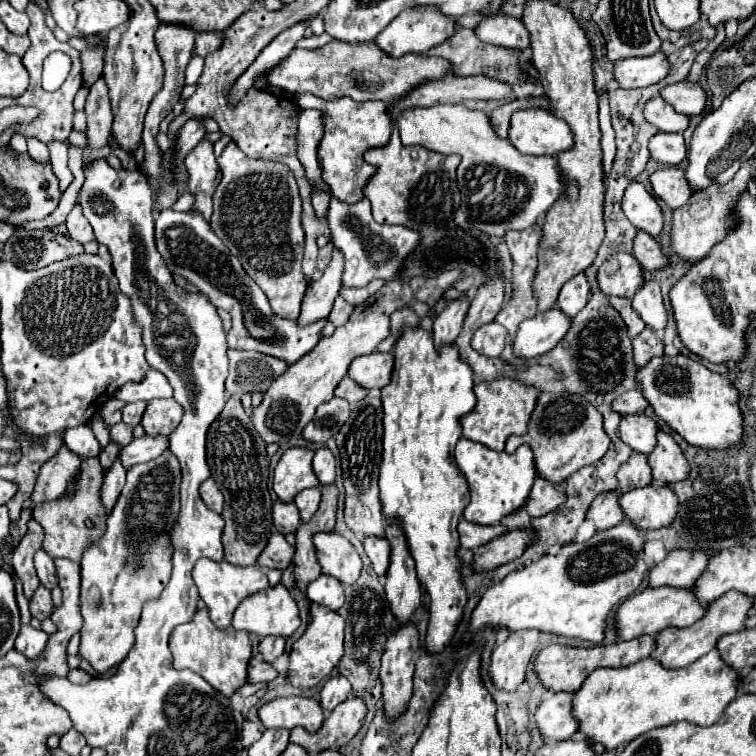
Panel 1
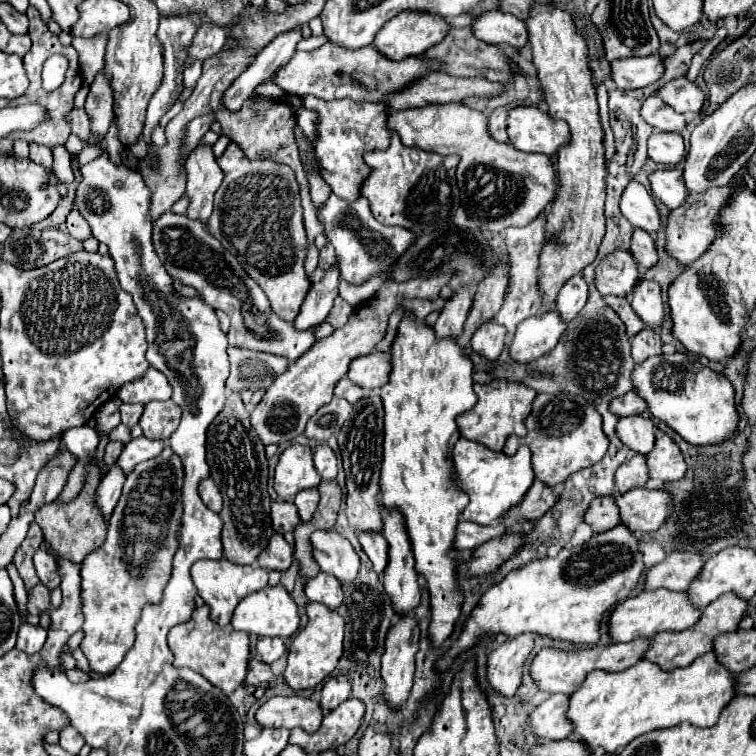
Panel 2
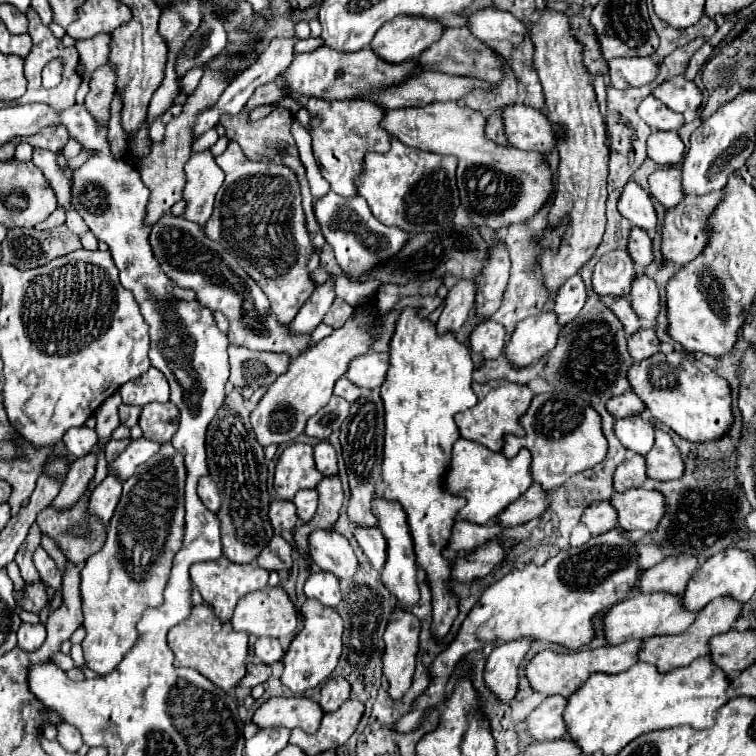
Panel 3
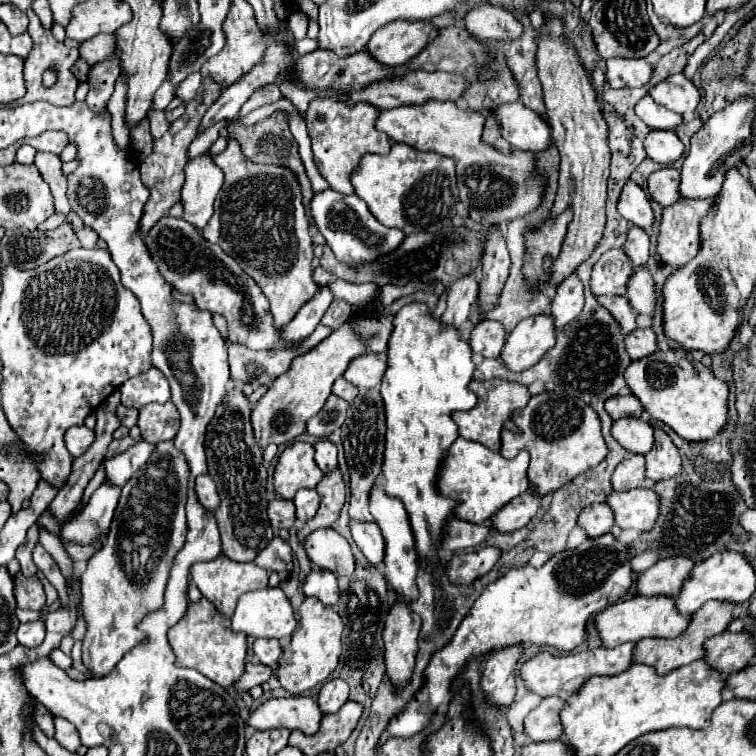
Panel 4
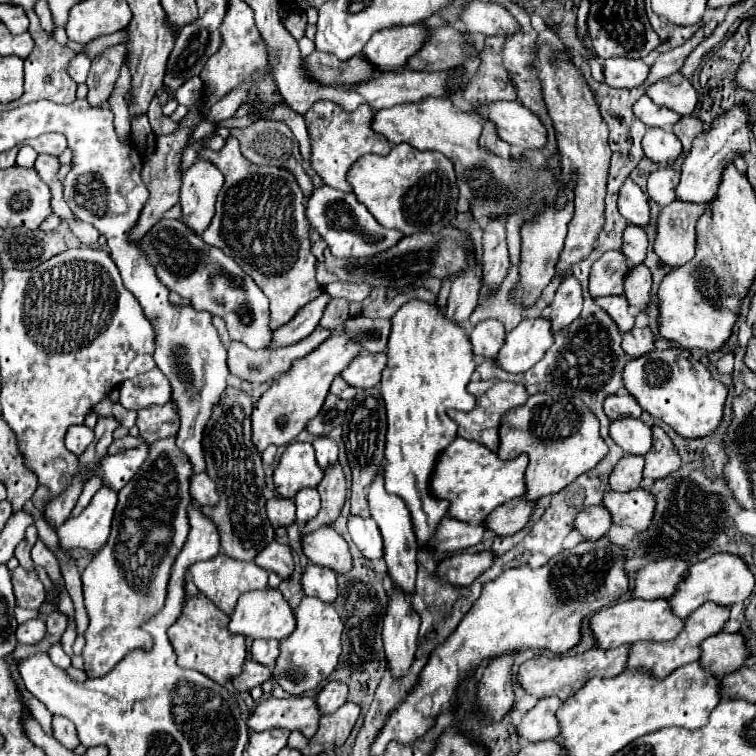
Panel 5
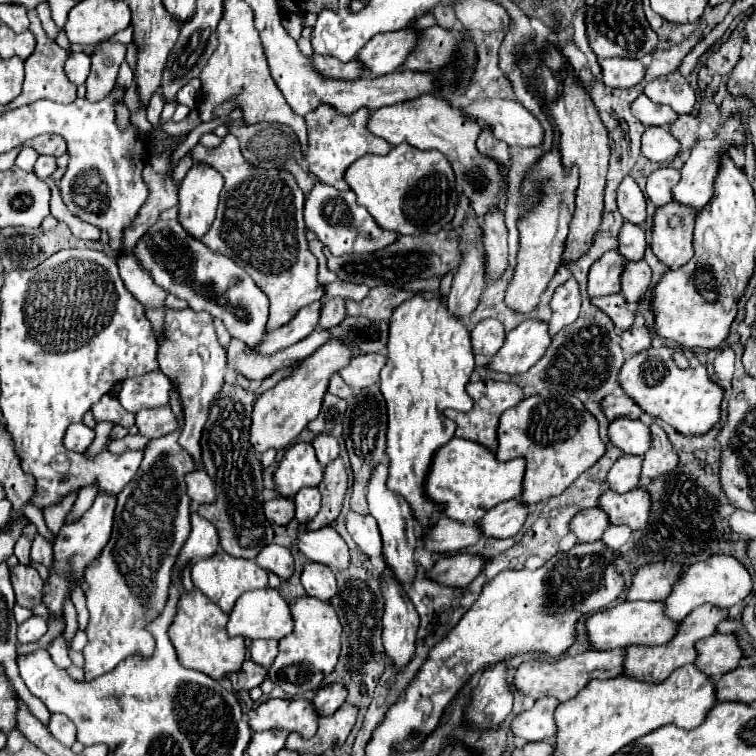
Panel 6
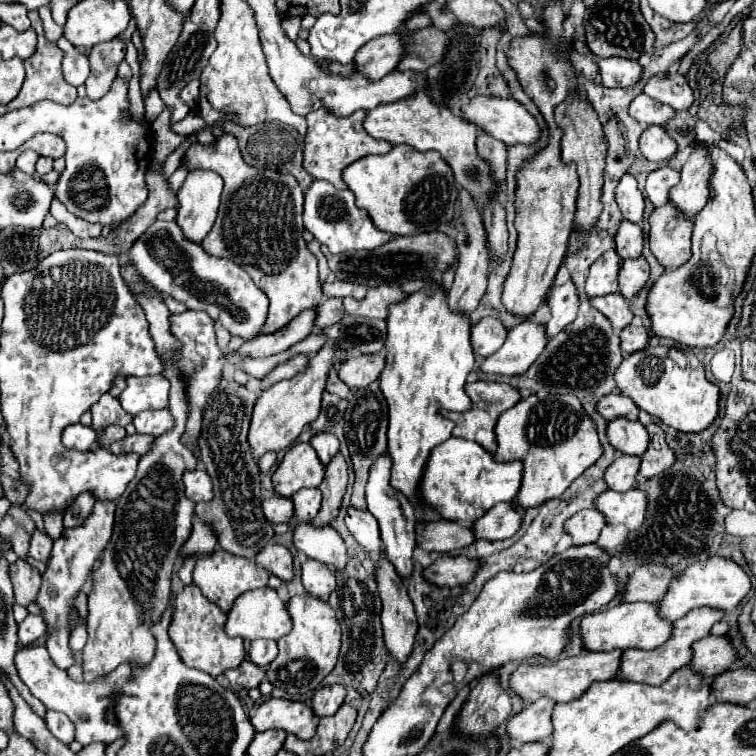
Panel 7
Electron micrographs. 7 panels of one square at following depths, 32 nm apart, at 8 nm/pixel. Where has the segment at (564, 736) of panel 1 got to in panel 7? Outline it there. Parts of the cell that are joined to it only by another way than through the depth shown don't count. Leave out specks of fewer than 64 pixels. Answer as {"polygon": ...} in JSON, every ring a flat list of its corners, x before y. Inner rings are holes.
{"polygon":[[542,698,538,702,532,702,530,706,522,708,516,716,512,716,506,722,506,732,510,740,518,742,536,742,542,738,550,738,550,714,552,714,554,702,548,698]]}

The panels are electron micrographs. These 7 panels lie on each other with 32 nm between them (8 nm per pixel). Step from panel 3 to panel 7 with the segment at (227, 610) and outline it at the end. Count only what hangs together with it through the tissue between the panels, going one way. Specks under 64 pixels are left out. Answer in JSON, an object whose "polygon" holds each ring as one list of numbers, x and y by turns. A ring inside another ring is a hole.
{"polygon":[[216,548,212,554,208,556,202,556,198,562,196,562,196,568,194,568,194,582,200,586,202,594,214,602,216,606,220,606,224,612,228,612,234,604,234,600,248,592,248,590,256,590,256,588,264,588,268,584,268,578,270,574,258,566,254,560,248,560,248,558,242,558,242,556,234,556,222,548]]}

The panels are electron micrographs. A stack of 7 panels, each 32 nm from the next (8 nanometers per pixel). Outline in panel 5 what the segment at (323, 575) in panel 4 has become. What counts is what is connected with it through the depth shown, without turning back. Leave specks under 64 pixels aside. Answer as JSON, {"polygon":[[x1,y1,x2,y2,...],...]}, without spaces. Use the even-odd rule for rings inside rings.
{"polygon":[[308,564,302,574,302,588,306,596,316,596,322,602,334,602,338,596,336,574,324,566]]}

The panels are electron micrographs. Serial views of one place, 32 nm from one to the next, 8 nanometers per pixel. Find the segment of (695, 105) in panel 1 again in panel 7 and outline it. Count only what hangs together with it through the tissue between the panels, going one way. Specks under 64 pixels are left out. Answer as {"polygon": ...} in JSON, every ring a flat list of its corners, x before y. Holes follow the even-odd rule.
{"polygon":[[666,72,666,74,652,76,646,82,644,92,654,100,672,106,676,112,688,110,694,102,694,94,692,94,686,78,678,72]]}

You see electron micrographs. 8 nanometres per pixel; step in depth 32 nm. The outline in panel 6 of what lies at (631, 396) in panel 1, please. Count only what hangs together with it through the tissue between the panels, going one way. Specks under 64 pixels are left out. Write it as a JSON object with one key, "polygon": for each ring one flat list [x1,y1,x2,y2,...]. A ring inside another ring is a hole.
{"polygon":[[610,394,610,396,606,396,602,402,600,402,600,408,602,408,602,412,604,412,604,416,612,422,612,420,616,420,616,418,632,418,632,420,636,420,638,416,640,416,640,408,634,404,634,400,630,398,630,396,626,396,626,394]]}

